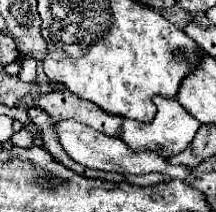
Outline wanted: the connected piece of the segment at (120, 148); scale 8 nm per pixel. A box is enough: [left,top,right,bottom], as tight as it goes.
[55,122,191,180]

